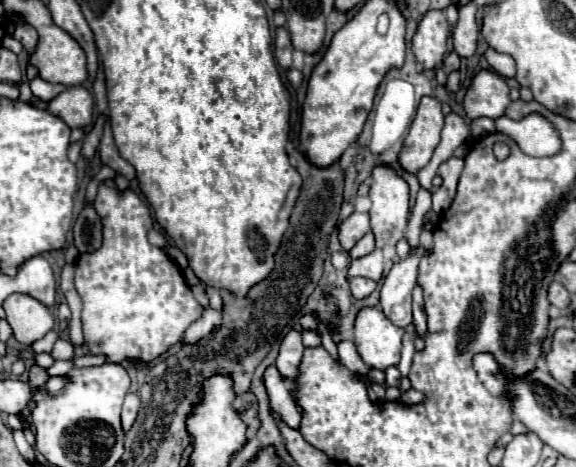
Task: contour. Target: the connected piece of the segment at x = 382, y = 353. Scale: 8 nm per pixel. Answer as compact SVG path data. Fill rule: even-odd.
M365 306L355 318L355 346L365 364L387 370L401 358L401 340L407 328L395 326L377 306Z

